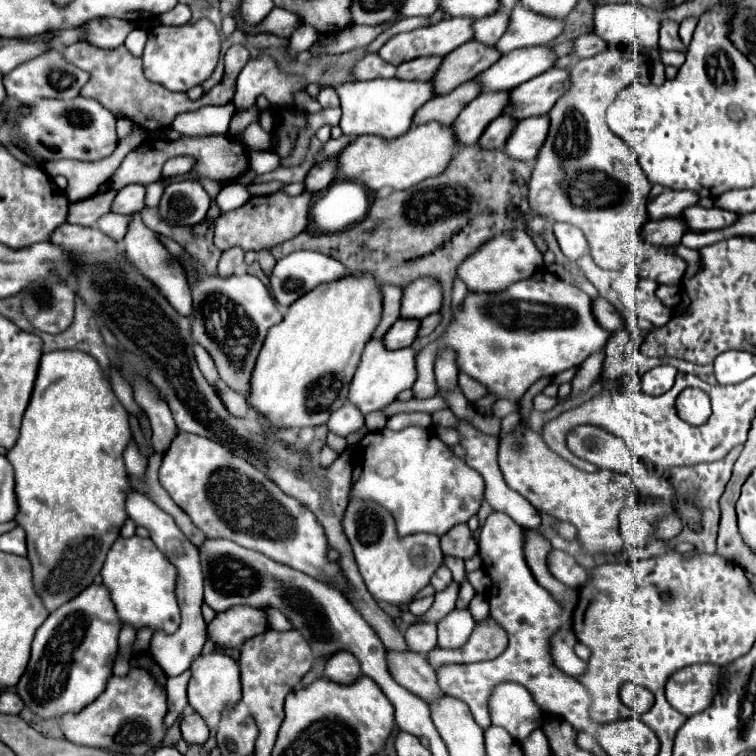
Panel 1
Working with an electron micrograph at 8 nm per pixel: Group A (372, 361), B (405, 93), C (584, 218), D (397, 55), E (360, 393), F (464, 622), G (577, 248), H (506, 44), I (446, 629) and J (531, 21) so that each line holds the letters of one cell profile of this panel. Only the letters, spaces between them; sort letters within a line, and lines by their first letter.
A E
B
C
D
F I
G
H J

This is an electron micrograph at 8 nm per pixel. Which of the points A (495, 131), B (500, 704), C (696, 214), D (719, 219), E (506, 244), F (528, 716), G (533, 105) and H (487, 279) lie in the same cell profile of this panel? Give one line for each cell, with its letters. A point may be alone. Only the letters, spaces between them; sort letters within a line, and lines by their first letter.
A
B F
C D
E H
G

